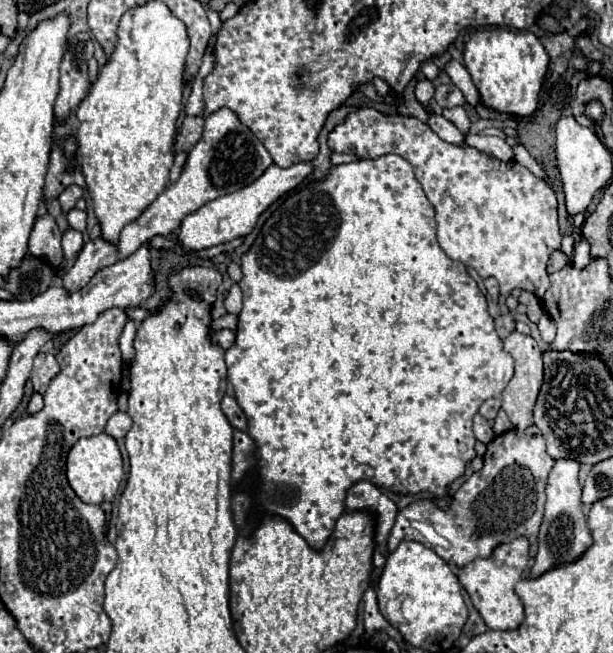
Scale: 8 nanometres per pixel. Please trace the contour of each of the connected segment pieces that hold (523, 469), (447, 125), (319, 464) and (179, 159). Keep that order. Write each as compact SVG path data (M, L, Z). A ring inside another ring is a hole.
M535 425L525 431L511 429L497 435L487 445L483 469L473 473L473 477L461 485L453 495L449 511L441 511L429 501L429 523L451 543L449 549L433 547L433 551L451 567L463 567L475 557L489 557L499 543L525 535L531 541L529 555L535 557L537 533L543 519L545 483L553 463L555 461L545 451L545 439Z
M429 115L429 127L443 139L443 141L447 141L447 143L451 143L451 145L465 145L465 137L463 137L463 133L451 123L451 121L447 121L443 115Z
M391 153L377 159L361 159L347 165L335 165L325 181L309 183L295 193L297 195L287 197L281 203L279 211L275 211L265 221L255 243L241 257L243 279L239 281L239 287L243 291L243 309L239 313L235 345L227 349L225 361L229 367L229 381L233 383L237 403L243 411L247 409L247 433L255 441L255 457L259 463L257 477L243 479L231 499L231 505L233 519L241 535L249 537L257 523L263 519L263 513L269 513L291 523L291 527L309 543L311 549L321 551L329 541L337 519L345 513L345 497L349 487L359 481L369 481L377 487L401 495L429 491L441 509L449 509L449 485L465 473L467 463L475 457L475 435L471 429L473 417L485 399L499 397L503 393L513 377L513 359L503 349L503 341L499 339L493 319L487 313L485 295L469 277L465 265L461 261L449 259L439 247L435 237L435 209L425 197L419 181L415 179L411 165L403 157ZM251 481L259 483L255 493L249 485Z
M179 151L179 153L175 155L175 165L173 165L173 169L171 169L171 181L177 181L177 179L179 179L183 167L185 167L185 163L187 163L187 155L189 155L187 151Z

